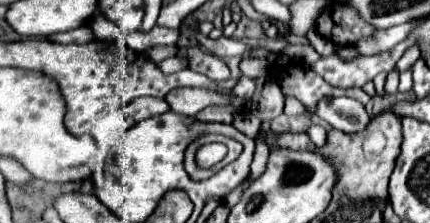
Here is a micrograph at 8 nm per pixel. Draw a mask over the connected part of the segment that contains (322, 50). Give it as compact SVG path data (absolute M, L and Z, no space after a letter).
M313 26L307 33L306 37L309 39L311 46L322 56L327 57L335 52L333 43L325 37L321 37Z

